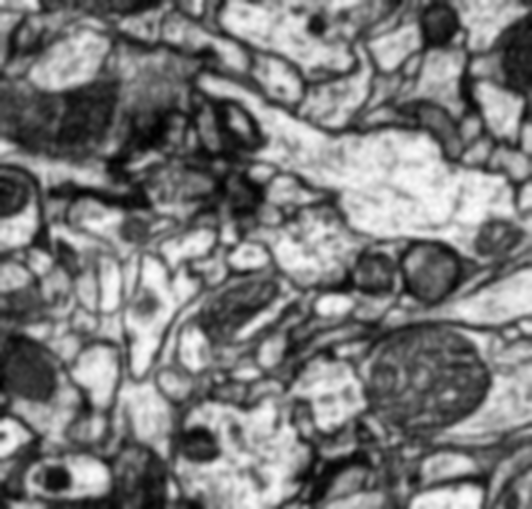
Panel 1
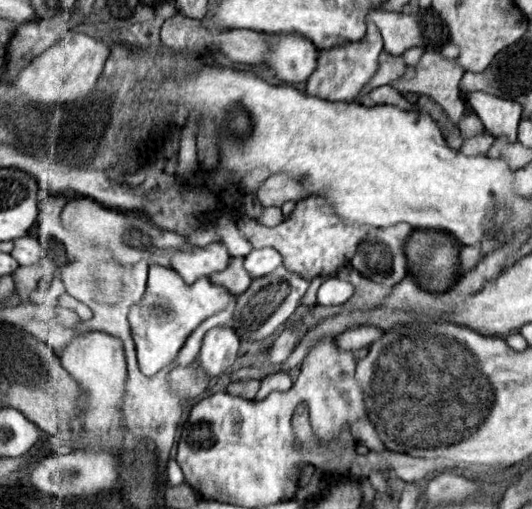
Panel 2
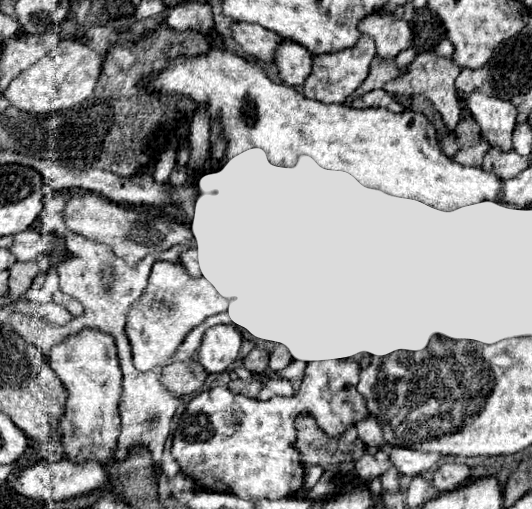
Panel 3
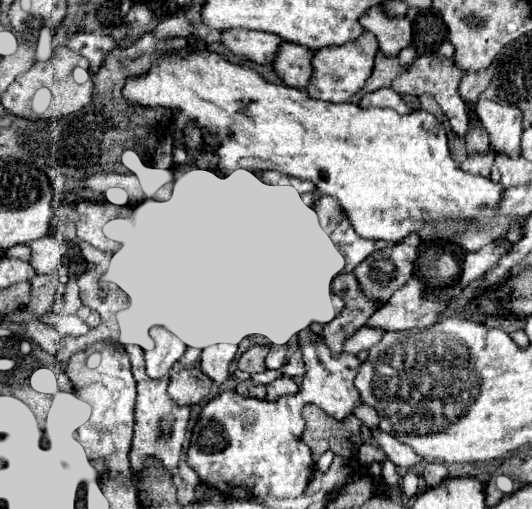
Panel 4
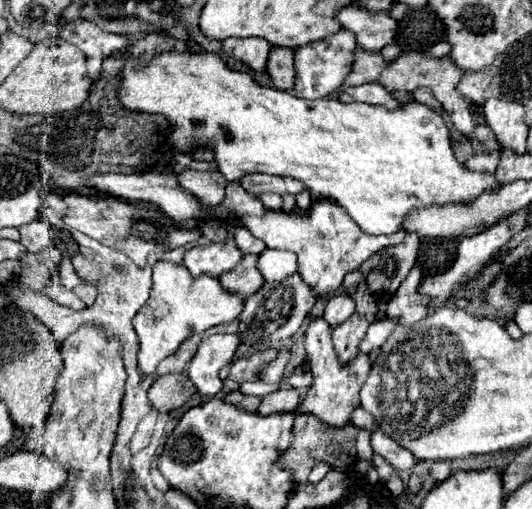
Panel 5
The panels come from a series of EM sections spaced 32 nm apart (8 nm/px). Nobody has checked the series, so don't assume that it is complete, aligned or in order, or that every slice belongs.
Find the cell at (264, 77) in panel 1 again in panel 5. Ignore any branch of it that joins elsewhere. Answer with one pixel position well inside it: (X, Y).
(282, 71)

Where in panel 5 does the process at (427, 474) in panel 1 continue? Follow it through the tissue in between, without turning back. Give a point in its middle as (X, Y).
(440, 471)

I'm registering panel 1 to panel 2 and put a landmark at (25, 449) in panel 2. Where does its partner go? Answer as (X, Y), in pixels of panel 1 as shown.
(12, 451)

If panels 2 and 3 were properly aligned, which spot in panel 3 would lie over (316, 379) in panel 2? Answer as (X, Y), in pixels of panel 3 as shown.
(319, 389)

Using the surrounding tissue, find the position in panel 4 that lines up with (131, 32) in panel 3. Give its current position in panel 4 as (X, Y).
(120, 42)

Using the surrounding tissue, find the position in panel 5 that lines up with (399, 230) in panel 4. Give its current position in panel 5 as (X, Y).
(401, 223)

